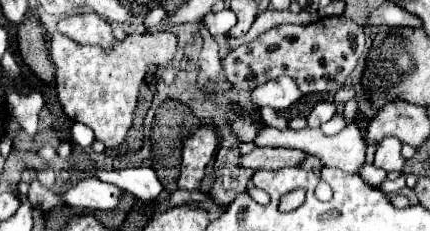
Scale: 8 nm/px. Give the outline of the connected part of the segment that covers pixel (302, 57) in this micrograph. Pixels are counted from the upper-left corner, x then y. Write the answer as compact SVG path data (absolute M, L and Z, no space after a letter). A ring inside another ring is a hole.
M323 17L309 25L277 25L257 37L249 45L229 51L221 63L227 81L239 91L255 89L257 85L287 75L299 83L303 95L339 91L345 79L355 69L365 47L363 27L347 17Z

